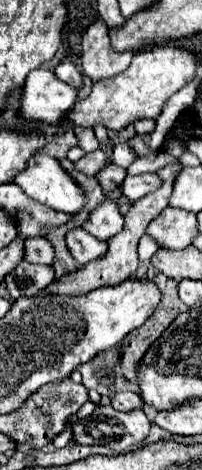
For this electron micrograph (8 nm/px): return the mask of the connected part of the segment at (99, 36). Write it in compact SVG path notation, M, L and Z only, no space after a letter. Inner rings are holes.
M94 22L82 38L82 74L92 82L112 78L124 72L132 60L132 52L116 52L110 46L108 26Z

